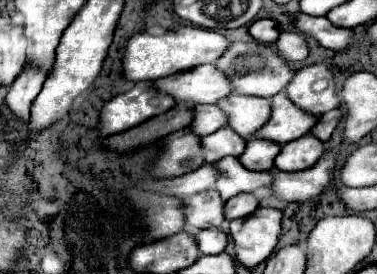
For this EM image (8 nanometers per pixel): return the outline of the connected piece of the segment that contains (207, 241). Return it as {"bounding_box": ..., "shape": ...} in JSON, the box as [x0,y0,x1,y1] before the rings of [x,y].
{"bounding_box":[196,228,228,254],"shape":[[[218,228],[200,230],[196,234],[196,240],[198,240],[202,254],[220,254],[220,252],[224,252],[224,248],[228,244],[228,236]]]}

